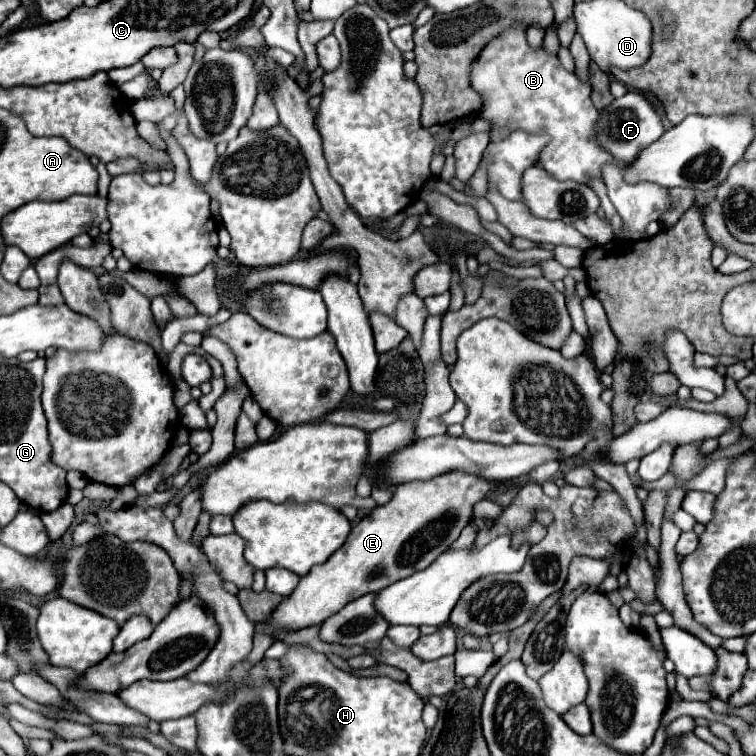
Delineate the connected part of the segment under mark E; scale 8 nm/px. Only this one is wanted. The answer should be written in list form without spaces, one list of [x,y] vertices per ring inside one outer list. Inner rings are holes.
[[[450,471],[428,481],[408,481],[398,485],[392,499],[382,507],[374,507],[370,515],[366,515],[356,527],[352,527],[346,543],[326,563],[310,569],[310,573],[300,579],[294,593],[276,607],[276,611],[270,617],[270,623],[258,625],[256,631],[274,635],[276,629],[302,629],[318,625],[326,621],[330,615],[338,613],[344,605],[348,605],[348,601],[354,601],[366,593],[378,593],[384,587],[400,581],[402,577],[410,577],[426,569],[460,537],[462,529],[472,521],[474,505],[486,499],[496,489],[496,485],[498,481],[490,481],[464,471]]]

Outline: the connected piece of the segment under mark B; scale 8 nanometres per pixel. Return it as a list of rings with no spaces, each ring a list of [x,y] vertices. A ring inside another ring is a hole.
[[[514,27],[486,45],[472,65],[472,85],[484,95],[480,117],[490,119],[494,127],[508,127],[510,131],[526,129],[552,137],[538,165],[560,181],[574,179],[588,183],[590,177],[600,177],[604,163],[610,163],[610,157],[598,149],[594,137],[594,125],[600,115],[590,101],[590,85],[582,85],[574,73],[566,71],[556,55],[548,55],[544,49],[534,51],[526,43],[522,27]]]

